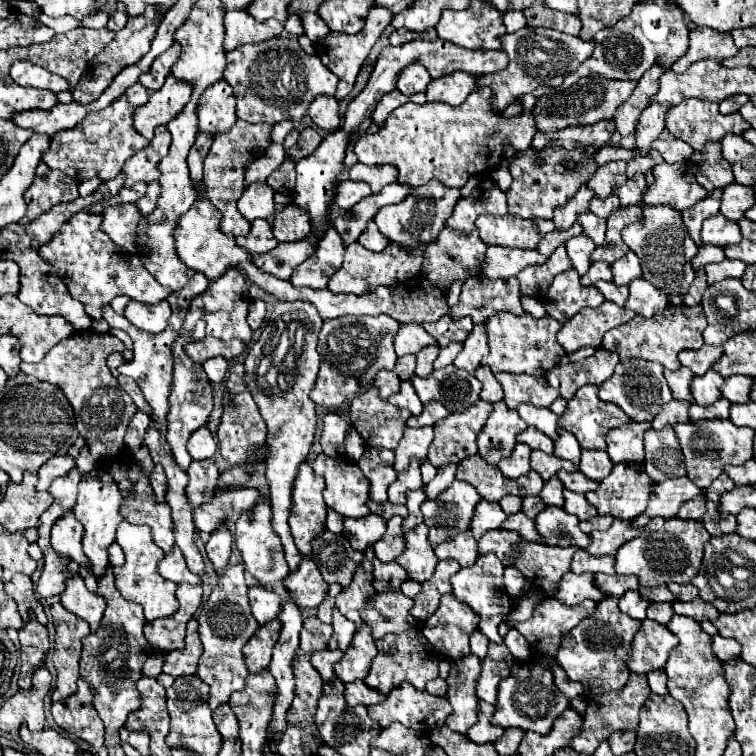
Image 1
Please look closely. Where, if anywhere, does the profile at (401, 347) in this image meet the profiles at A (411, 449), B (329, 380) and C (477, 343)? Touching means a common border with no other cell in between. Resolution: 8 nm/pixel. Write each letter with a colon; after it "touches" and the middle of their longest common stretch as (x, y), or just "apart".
A: apart
B: touches (393, 340)
C: apart

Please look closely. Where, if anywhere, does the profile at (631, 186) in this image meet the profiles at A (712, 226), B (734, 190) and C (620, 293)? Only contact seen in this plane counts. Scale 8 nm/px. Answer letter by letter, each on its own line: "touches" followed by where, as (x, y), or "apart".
A: apart
B: apart
C: apart

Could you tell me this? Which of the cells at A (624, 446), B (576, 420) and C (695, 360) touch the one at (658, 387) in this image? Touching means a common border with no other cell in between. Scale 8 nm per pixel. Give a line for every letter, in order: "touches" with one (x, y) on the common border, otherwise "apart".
A: touches (640, 421)
B: touches (614, 404)
C: apart

